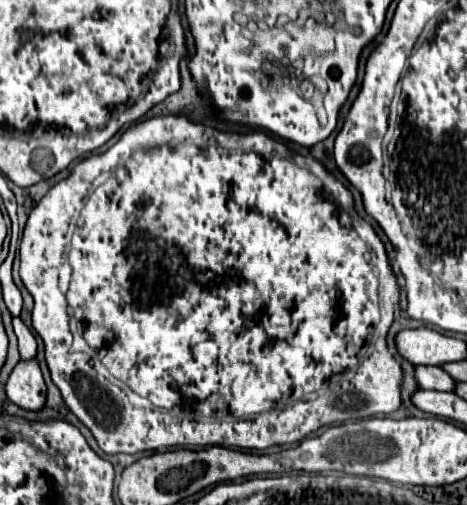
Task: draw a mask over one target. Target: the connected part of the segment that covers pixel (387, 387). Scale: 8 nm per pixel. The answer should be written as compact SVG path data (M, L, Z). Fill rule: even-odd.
M167 115L167 117L153 117L153 119L146 119L146 120L143 120L143 123L139 123L139 125L135 125L135 127L131 127L131 129L127 129L127 131L125 131L125 133L123 133L123 135L121 135L121 141L119 141L119 143L117 143L117 145L114 145L114 146L112 146L112 147L110 147L110 148L109 148L109 149L108 149L108 150L107 150L107 151L105 151L105 153L101 153L101 155L91 155L91 157L89 157L89 159L85 159L85 161L81 161L81 163L79 163L79 165L77 165L77 167L75 167L75 169L73 169L73 173L71 173L71 175L69 175L69 177L67 177L67 179L65 179L65 181L59 181L59 183L57 183L57 185L55 185L55 187L51 187L51 191L49 191L49 193L47 193L47 195L45 195L45 197L43 197L43 199L41 199L41 201L39 201L39 203L37 203L37 205L35 205L35 209L33 209L33 211L31 211L31 215L29 215L29 221L27 221L27 225L25 225L25 233L23 233L23 239L21 239L21 249L19 249L19 253L21 253L21 269L19 269L19 275L21 275L21 281L23 281L23 285L25 285L25 287L27 287L27 291L29 291L29 293L31 293L31 295L33 295L33 301L35 301L35 307L33 307L33 329L35 329L35 331L37 331L37 333L39 333L39 335L41 335L41 337L43 337L43 343L45 343L45 357L47 357L47 365L49 365L49 371L51 371L51 379L53 379L53 383L55 383L55 385L57 385L57 387L59 387L59 391L61 391L61 395L63 395L63 399L65 399L65 403L67 403L67 407L69 407L69 409L71 409L71 411L73 411L73 413L75 413L75 415L77 415L77 417L79 417L79 421L81 421L81 423L83 423L83 425L85 425L85 427L89 427L89 429L91 429L91 433L93 433L93 435L95 435L95 439L97 439L97 443L99 443L99 447L101 447L101 449L103 449L103 451L105 451L105 453L107 453L107 455L115 455L115 453L131 453L131 455L135 455L135 453L139 453L139 451L147 451L147 449L165 449L165 447L175 447L175 445L221 445L221 447L243 447L243 449L267 449L267 447L271 447L271 445L279 445L279 443L295 443L295 441L301 441L301 439L303 439L303 437L305 437L305 435L309 435L309 433L313 433L313 431L317 431L317 429L319 429L319 427L323 427L323 425L331 425L331 423L343 423L343 421L349 421L349 419L365 419L365 417L373 417L373 415L377 415L377 413L393 413L393 411L395 411L395 409L399 409L399 405L401 405L401 403L399 403L399 387L401 387L401 367L399 367L399 363L397 363L397 361L395 361L395 359L393 359L393 357L391 357L391 355L389 355L389 351L387 351L387 345L385 345L385 333L387 333L387 329L389 329L389 325L391 325L391 324L392 324L392 323L393 323L393 320L394 320L394 313L395 313L395 311L396 311L396 310L398 310L398 309L399 309L399 307L400 307L400 306L399 306L399 301L400 301L400 289L399 289L399 284L398 284L398 281L397 281L397 278L396 278L396 276L395 276L395 274L394 274L394 272L393 272L393 269L392 269L392 265L391 265L391 261L390 261L390 260L389 260L389 258L388 258L388 255L385 255L385 249L383 249L383 243L381 243L381 241L379 241L379 237L377 237L377 235L375 235L375 231L373 231L373 229L369 229L369 225L367 225L367 223L365 223L365 221L363 221L363 219L361 219L361 217L359 217L359 215L357 215L357 213L355 213L355 209L353 209L353 197L351 197L351 193L349 193L349 195L348 195L348 193L349 193L349 189L347 189L347 187L345 187L345 185L343 185L343 183L339 183L339 181L337 181L337 179L336 179L336 178L335 178L335 177L333 177L333 174L332 174L332 173L330 173L330 172L329 172L329 171L327 171L327 170L326 170L326 168L325 168L325 167L324 167L324 166L323 166L323 165L321 165L321 163L319 163L319 161L315 161L315 158L313 158L313 157L312 157L312 156L310 156L310 155L307 155L307 156L305 156L305 155L303 155L303 154L300 154L300 155L299 155L299 154L298 154L298 153L296 153L296 152L294 152L294 153L291 153L291 151L289 151L289 149L287 149L287 147L285 147L285 145L283 145L283 143L275 143L275 141L273 141L273 139L271 139L271 137L267 137L267 135L265 135L265 133L261 133L261 131L253 131L253 133L247 133L247 135L239 135L239 133L221 133L221 131L217 131L217 129L211 129L211 127L203 127L203 125L193 125L193 123L191 123L191 121L189 121L189 119L187 119L187 117L175 117L175 115ZM93 173L103 173L103 175L109 175L109 179L105 179L105 191L101 191L101 199L93 199L93 203L89 203L89 207L85 207L85 211L81 211L81 210L82 210L82 207L83 207L83 205L84 205L84 204L83 204L83 203L85 203L85 195L89 195L89 187L93 187ZM105 199L109 199L109 201L111 201L111 199L113 199L113 203L109 203L109 207L119 207L119 215L105 215ZM385 269L391 269L391 273L393 273L393 277L395 277L395 285L397 285L397 301L395 301L395 309L393 309L393 319L391 319L391 309L389 309L389 311L387 311L387 315L385 315L385 317L383 317L383 319L381 319L381 323L379 323L379 305L381 305L381 283L383 283L383 287L385 287L385 279L383 279L383 277L381 277L381 275L383 275L383 273L385 273ZM68 308L72 308L72 309L73 309L73 311L74 311L74 312L73 312L73 318L71 318L71 317L70 317L70 315L69 315L69 313L68 313ZM70 320L77 320L77 321L78 321L78 322L79 322L79 324L80 324L80 325L81 325L81 326L80 326L80 327L81 327L81 328L82 328L82 332L80 332L80 334L78 334L78 335L77 335L77 336L83 336L83 337L85 337L85 339L83 339L83 340L85 340L85 341L86 341L86 343L87 343L87 345L86 345L86 347L84 347L84 348L81 348L81 349L80 349L80 350L75 350L75 351L72 351L72 350L71 350L71 346L72 346L72 345L73 345L73 342L74 342L74 340L79 340L79 339L74 339L74 338L73 338L73 334L72 334L72 332L71 332L71 329L70 329ZM375 323L377 323L377 331L375 331L375 335L373 335L373 337L375 337L375 339L373 339L373 349L371 349L371 353L369 353L369 355L365 355L365 353L367 353L367 351L363 351L363 347L365 347L365 343L367 343L367 337L369 337L369 335L371 335L371 331L373 331L373 327L375 327ZM99 360L101 360L101 362L102 362L102 363L103 363L103 365L104 365L104 366L105 366L105 367L107 367L107 369L109 369L109 373L110 373L110 374L111 374L111 371L113 371L113 375L112 375L112 378L107 378L107 377L105 377L105 376L103 376L103 375L100 375L100 374L98 374L98 372L97 372L97 371L96 371L96 366L97 366L97 365L98 365L98 363L99 363ZM345 369L353 369L353 371L357 371L357 379L339 379L339 381L337 381L337 383L329 383L329 379L331 379L331 377L333 377L333 375L339 375L339 373L343 373L343 371L345 371ZM91 380L93 380L93 381L95 381L95 382L96 382L96 383L97 383L97 387L102 387L102 388L103 388L103 389L107 389L107 393L109 393L109 396L110 396L110 397L111 397L111 399L112 399L112 400L113 400L113 403L95 403L95 395L93 395L93 383L91 383ZM132 393L137 393L137 395L141 395L141 397L147 397L147 399L149 399L149 401L151 401L151 403L153 403L153 405L155 405L155 407L153 407L153 409L139 409L139 407L133 407L133 405L134 405L134 400L133 400L133 399L132 399L132 395L133 395L133 394L132 394Z

